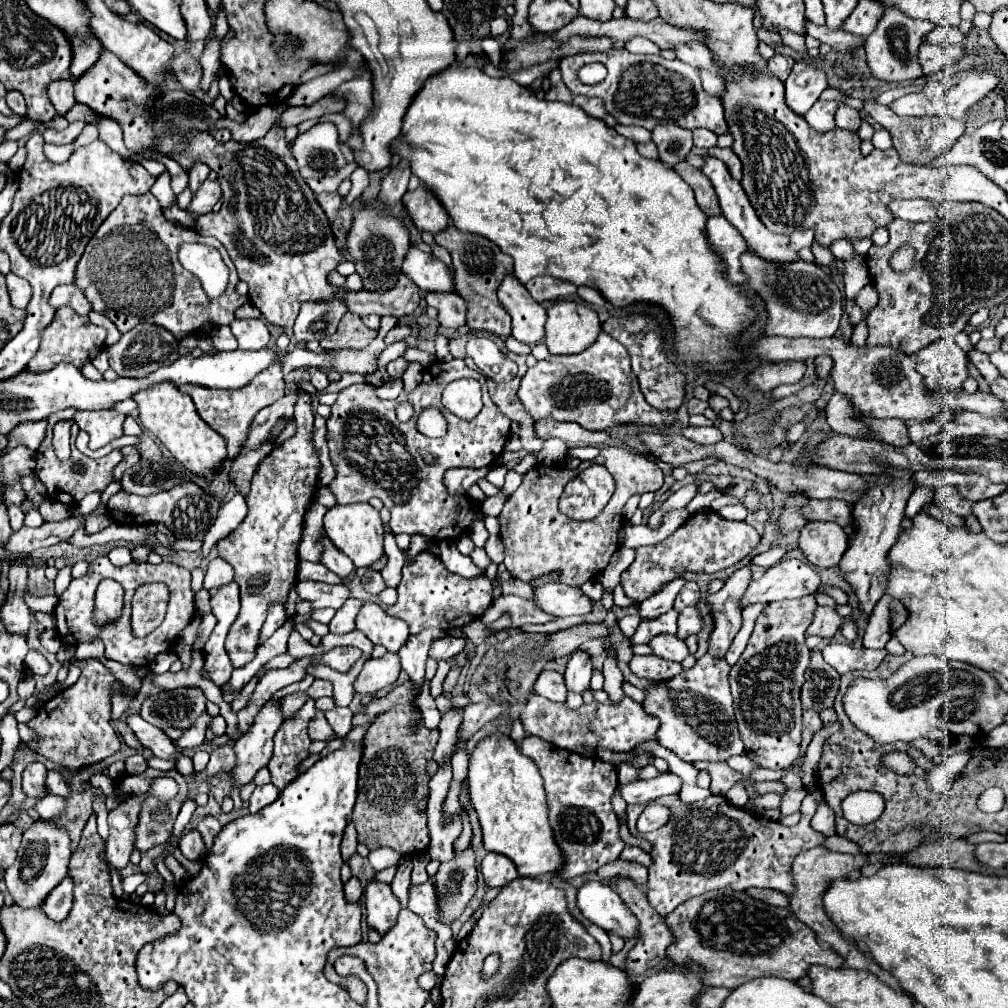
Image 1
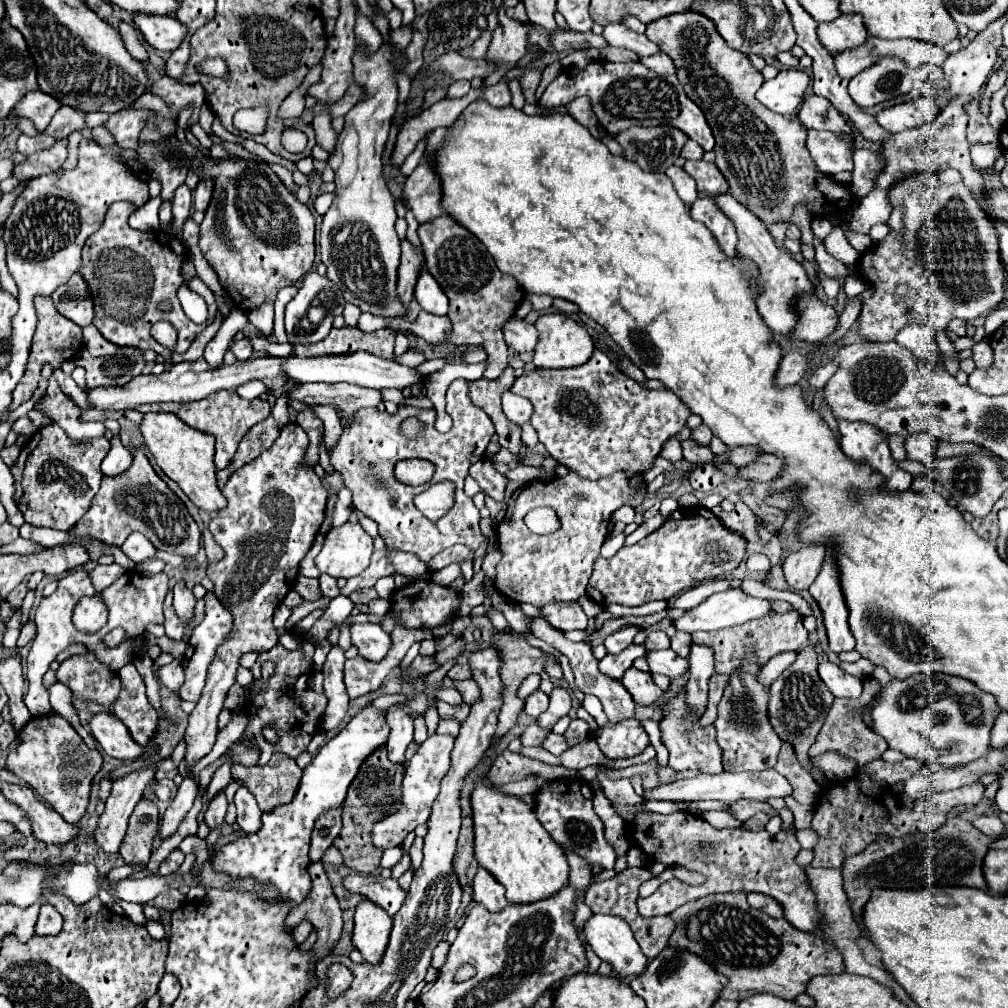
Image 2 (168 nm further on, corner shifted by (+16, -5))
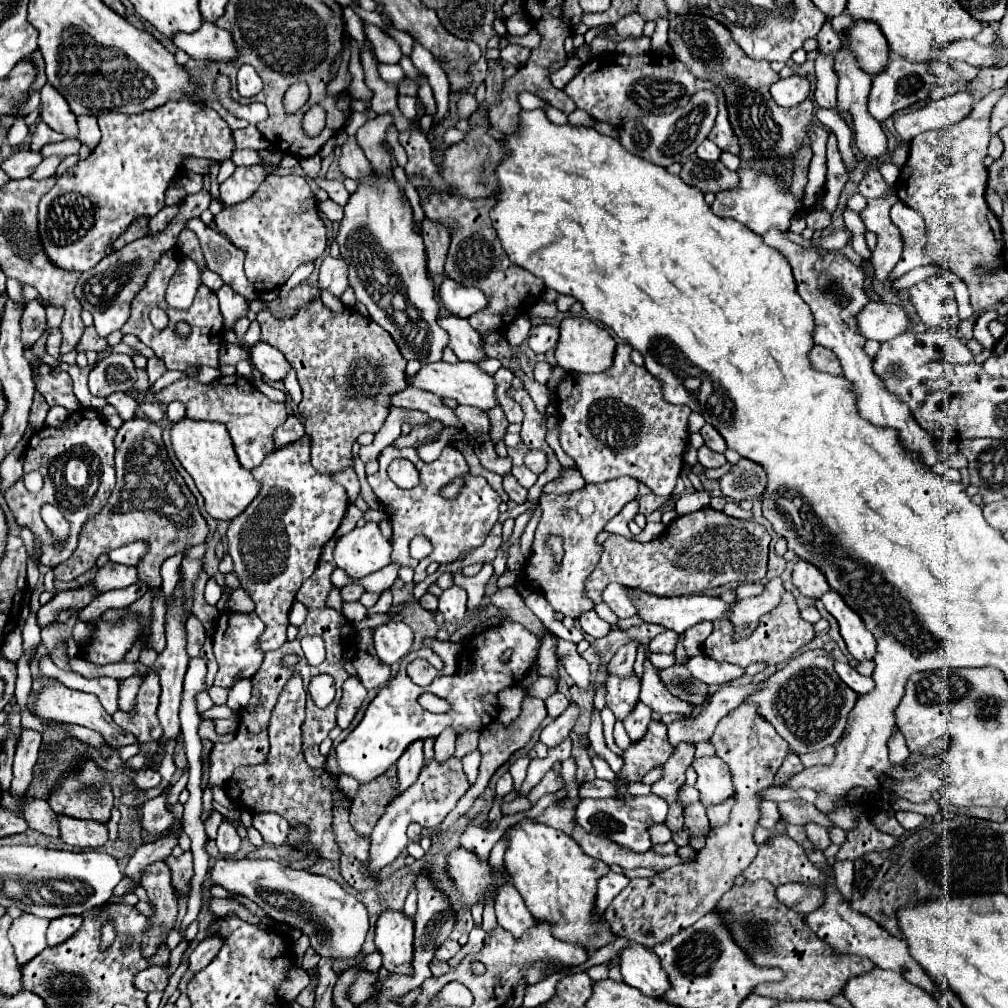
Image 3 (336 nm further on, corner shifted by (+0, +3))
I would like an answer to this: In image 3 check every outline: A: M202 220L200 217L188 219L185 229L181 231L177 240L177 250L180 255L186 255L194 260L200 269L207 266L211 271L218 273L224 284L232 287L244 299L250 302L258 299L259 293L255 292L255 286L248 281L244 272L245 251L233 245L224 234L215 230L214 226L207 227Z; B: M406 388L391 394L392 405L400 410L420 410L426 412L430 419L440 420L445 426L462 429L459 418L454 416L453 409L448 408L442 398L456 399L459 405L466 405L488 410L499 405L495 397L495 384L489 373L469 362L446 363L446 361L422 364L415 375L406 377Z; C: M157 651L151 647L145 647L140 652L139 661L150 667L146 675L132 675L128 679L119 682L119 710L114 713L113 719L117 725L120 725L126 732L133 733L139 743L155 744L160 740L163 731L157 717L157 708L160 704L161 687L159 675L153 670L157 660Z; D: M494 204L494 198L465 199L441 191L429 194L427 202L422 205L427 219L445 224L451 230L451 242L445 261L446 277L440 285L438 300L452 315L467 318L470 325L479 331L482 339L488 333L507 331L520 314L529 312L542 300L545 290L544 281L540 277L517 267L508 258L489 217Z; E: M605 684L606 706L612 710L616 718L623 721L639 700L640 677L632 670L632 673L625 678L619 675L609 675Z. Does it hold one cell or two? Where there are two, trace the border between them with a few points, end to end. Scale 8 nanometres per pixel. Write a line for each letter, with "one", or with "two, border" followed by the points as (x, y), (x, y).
A: two, border (185, 229), (189, 228), (197, 237), (206, 265)
B: two, border (407, 386), (413, 385), (431, 391), (441, 398)
C: two, border (143, 676), (132, 705), (127, 711), (119, 710)
D: two, border (446, 276), (462, 285), (478, 287), (485, 296), (487, 303), (480, 310), (466, 317)
E: one

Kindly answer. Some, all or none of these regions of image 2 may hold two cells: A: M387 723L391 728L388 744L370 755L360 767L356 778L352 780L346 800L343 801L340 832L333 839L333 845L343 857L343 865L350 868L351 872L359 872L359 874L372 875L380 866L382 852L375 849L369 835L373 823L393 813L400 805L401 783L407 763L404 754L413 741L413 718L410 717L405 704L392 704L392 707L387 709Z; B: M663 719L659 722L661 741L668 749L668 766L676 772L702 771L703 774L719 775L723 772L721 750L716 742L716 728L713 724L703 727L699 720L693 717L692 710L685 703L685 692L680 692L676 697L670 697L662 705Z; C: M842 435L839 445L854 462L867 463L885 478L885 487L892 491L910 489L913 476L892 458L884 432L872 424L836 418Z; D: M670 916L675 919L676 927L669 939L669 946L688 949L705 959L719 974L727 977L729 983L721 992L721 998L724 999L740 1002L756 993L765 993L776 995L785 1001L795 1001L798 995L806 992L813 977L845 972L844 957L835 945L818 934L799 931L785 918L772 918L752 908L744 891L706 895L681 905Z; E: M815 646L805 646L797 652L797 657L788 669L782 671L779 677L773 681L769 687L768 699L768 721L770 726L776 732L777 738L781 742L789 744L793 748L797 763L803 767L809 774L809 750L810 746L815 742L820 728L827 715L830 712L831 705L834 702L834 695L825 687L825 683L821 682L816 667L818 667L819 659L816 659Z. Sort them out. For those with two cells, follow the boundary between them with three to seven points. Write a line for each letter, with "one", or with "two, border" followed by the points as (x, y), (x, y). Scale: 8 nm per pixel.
A: two, border (386, 746), (387, 758), (391, 762), (404, 764)
B: one
C: one
D: one
E: one

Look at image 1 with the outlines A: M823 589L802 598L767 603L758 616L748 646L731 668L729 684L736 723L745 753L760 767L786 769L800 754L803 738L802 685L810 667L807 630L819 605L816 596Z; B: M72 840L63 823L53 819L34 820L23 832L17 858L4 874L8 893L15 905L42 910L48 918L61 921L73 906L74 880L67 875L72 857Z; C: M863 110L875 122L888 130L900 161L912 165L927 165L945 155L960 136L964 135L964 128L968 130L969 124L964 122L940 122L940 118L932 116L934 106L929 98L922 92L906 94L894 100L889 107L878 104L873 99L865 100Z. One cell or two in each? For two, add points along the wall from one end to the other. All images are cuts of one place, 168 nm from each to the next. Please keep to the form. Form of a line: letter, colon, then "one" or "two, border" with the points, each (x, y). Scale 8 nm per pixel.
A: one
B: two, border (66, 874), (45, 896), (39, 908)
C: two, border (888, 107), (900, 115), (931, 116)

